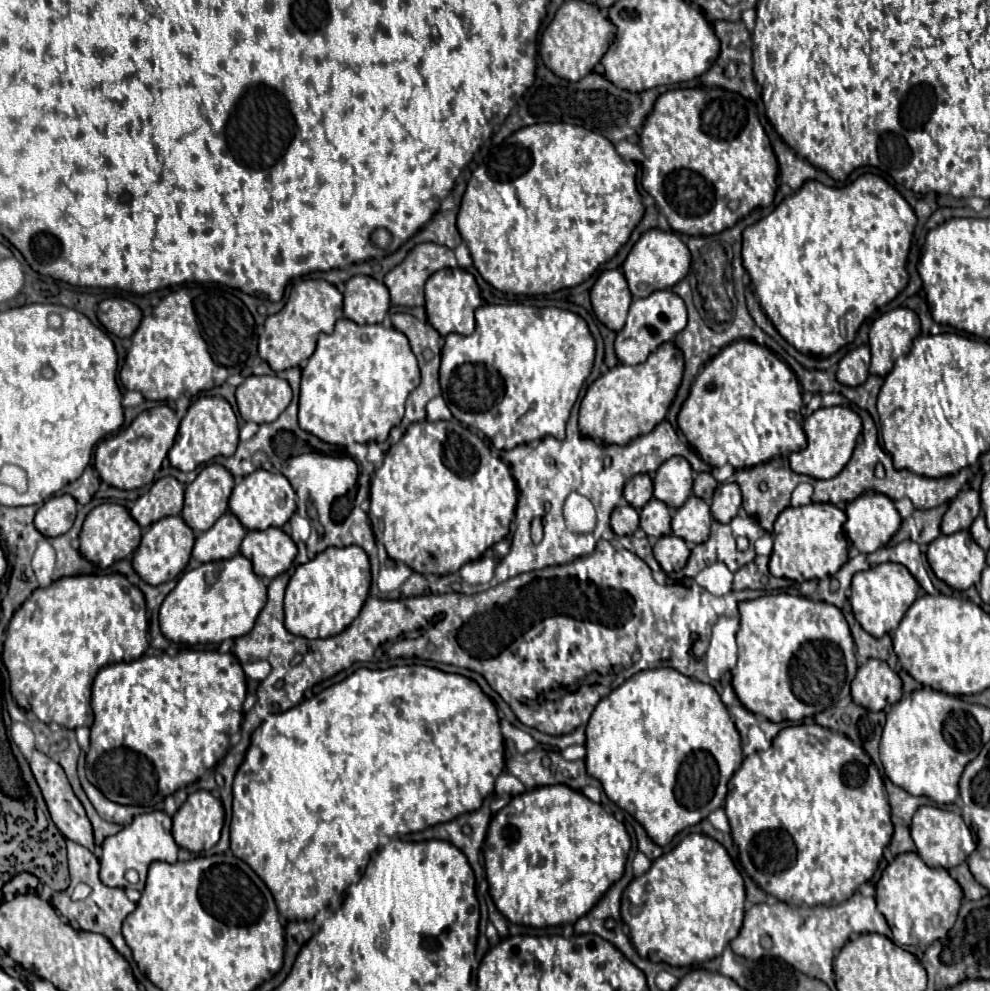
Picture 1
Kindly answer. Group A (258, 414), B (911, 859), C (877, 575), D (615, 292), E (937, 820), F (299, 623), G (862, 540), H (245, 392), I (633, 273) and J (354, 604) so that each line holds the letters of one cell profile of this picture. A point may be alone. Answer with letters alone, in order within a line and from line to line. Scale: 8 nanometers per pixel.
A H
B
C
D
E
F J
G
I

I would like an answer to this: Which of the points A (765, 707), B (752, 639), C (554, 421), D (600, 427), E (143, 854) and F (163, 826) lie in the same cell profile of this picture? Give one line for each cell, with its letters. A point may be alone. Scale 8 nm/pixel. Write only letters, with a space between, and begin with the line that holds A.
A B
C
D
E F

